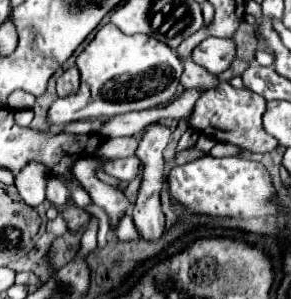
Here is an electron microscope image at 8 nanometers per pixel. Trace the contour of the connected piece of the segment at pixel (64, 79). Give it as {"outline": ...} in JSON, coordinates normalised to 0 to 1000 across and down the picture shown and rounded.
{"outline":[[[244,224],[216,237],[216,251],[196,264],[196,318],[230,324],[265,311],[265,298],[271,298],[271,237],[265,224]]]}

